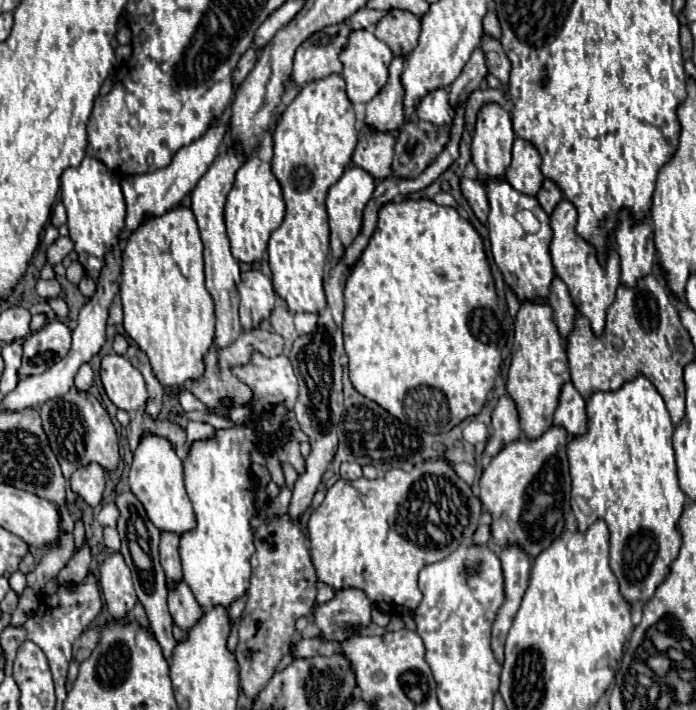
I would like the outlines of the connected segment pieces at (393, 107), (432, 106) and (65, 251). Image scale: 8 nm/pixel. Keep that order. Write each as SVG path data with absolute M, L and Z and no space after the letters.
M394 58L388 78L388 88L366 104L364 124L376 132L396 132L404 124L404 110L400 108L400 72L404 58Z
M444 88L436 90L436 92L430 92L422 102L420 102L420 108L416 108L416 116L420 120L426 120L426 122L432 122L436 126L446 126L450 124L450 120L454 118L454 108L450 104L450 98L448 98L448 92Z
M60 236L46 252L46 260L50 260L50 264L58 264L62 262L70 252L74 250L74 242L70 240L70 236Z

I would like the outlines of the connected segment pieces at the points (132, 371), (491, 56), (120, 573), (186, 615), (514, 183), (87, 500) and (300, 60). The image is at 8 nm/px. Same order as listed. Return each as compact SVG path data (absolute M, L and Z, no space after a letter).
M108 354L102 358L100 378L108 398L126 412L136 412L146 406L148 392L144 376L130 364L128 358Z
M488 36L482 38L482 48L486 54L486 66L492 76L496 76L502 82L502 88L508 88L508 74L510 74L510 62L500 46L498 40L492 40Z
M120 552L108 556L102 562L100 586L102 586L102 594L106 600L108 612L116 620L124 618L128 614L128 610L132 610L134 604L138 602L134 584L132 584L132 576L130 576L130 568L124 564L124 558L120 556Z
M180 582L178 588L170 590L168 606L170 606L170 616L174 624L178 624L182 630L190 630L204 616L204 610L200 608L194 594L184 582Z
M516 138L512 150L512 164L506 172L506 180L514 190L528 196L536 196L544 184L540 164L542 160L536 148L532 148L532 144L528 144L526 140Z
M98 464L78 468L70 478L70 488L80 500L84 500L84 504L92 508L100 506L104 492L104 470Z
M346 22L326 26L324 30L312 34L294 56L292 80L298 86L304 86L312 80L320 80L330 74L342 72L340 54L348 42L352 28Z

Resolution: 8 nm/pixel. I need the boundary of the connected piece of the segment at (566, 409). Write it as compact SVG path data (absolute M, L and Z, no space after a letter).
M564 384L560 404L554 414L554 424L568 432L568 438L576 438L588 430L586 426L586 402L572 384Z

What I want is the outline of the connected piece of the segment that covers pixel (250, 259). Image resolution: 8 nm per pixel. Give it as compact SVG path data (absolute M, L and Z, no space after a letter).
M252 156L240 166L240 170L236 172L236 184L228 194L224 220L226 220L232 256L244 264L262 262L272 232L278 230L278 226L284 220L284 200L282 200L280 182L272 174L268 162L262 162L258 156Z

